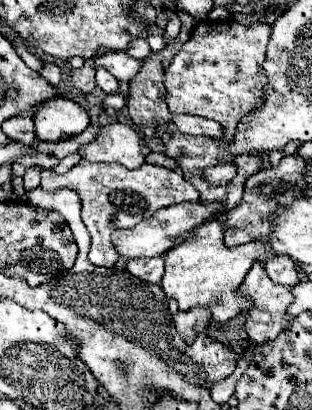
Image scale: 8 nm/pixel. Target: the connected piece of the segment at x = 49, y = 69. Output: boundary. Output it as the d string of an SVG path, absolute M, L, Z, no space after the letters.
M44 63L44 67L40 69L40 75L52 85L60 85L60 81L62 81L62 71L56 63Z

